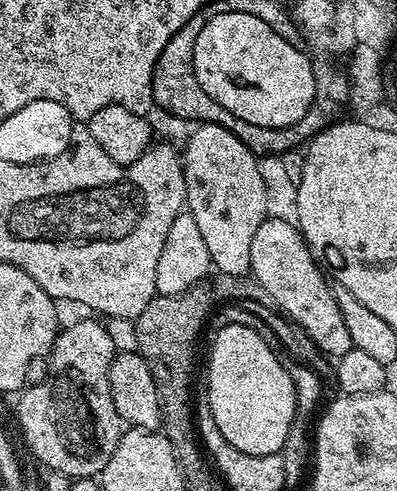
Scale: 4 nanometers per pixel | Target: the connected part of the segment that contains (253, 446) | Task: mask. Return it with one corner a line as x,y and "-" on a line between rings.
230,325
225,329
217,331
212,337
212,353
208,356
208,389
206,395
210,402
210,414
214,414
214,423
218,425
218,430
222,430
222,438
230,442
230,446
235,446
242,454
277,454
284,448
287,442
287,435
290,434
291,422
295,417
296,398
294,382
290,380
290,375
283,368
283,362
279,355
275,356
274,348
268,345
259,335
248,326

